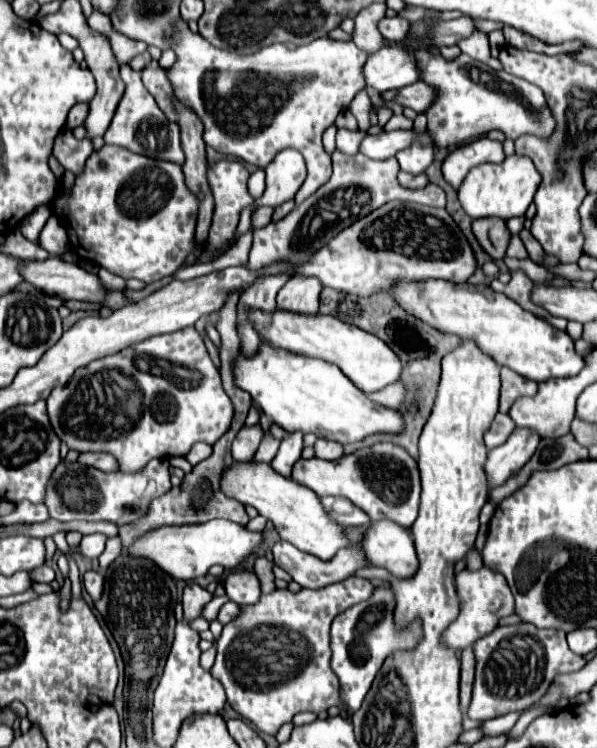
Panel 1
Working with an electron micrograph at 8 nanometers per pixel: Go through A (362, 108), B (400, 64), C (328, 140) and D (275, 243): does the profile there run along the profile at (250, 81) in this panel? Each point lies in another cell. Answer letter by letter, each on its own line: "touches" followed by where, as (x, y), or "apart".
A: touches (353, 97)
B: touches (363, 70)
C: touches (322, 141)
D: touches (320, 185)

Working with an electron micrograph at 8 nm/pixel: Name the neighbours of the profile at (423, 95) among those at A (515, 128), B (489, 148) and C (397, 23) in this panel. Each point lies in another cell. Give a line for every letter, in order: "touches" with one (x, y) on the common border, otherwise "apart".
A: touches (432, 90)
B: apart
C: apart

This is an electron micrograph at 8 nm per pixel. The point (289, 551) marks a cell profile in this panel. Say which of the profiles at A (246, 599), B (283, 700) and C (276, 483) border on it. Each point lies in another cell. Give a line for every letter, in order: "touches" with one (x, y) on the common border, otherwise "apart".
A: apart
B: touches (326, 585)
C: touches (315, 555)

